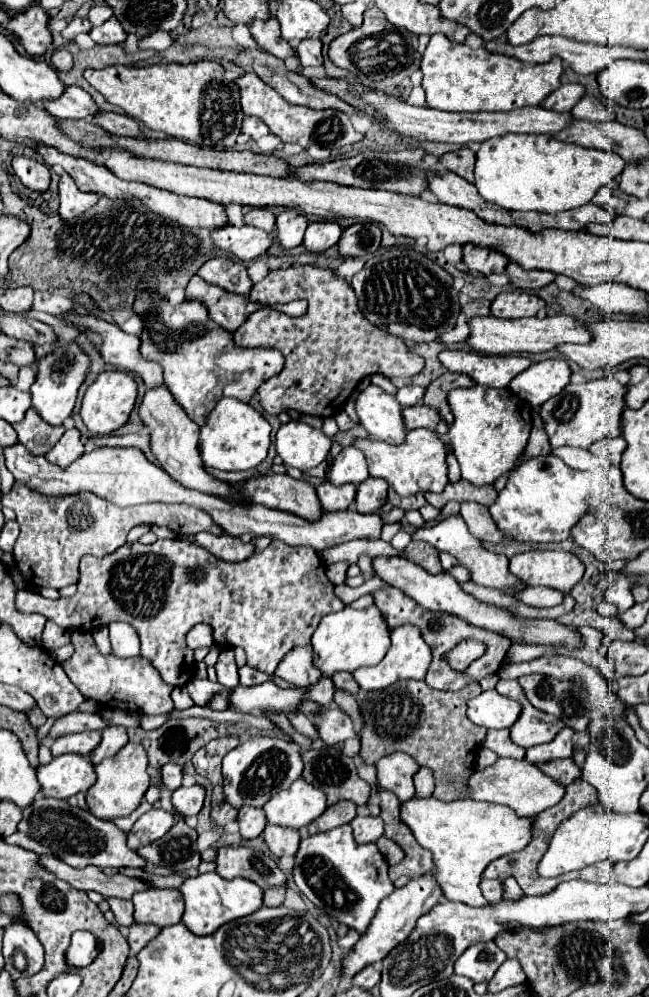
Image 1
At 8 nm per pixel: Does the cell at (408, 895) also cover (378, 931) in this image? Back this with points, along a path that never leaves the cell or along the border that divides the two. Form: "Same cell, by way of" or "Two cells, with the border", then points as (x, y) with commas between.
Same cell, by way of (389, 912)

